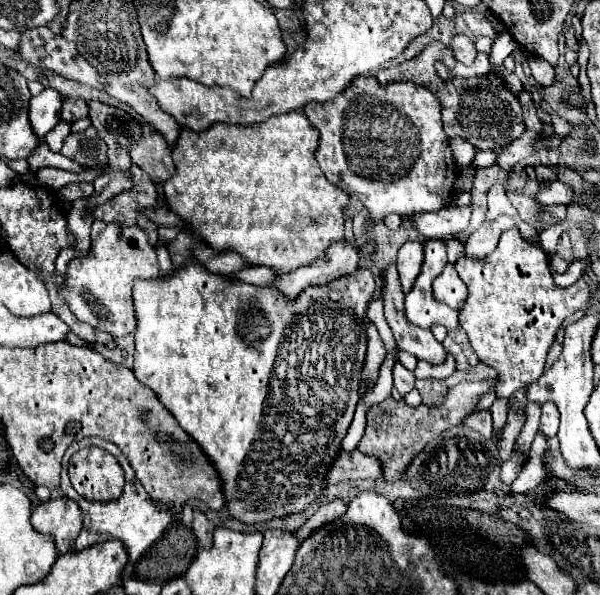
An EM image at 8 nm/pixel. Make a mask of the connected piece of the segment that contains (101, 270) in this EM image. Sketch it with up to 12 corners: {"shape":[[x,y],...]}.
{"shape":[[94,221],[62,295],[80,321],[134,333],[134,281],[160,277],[140,227]]}

